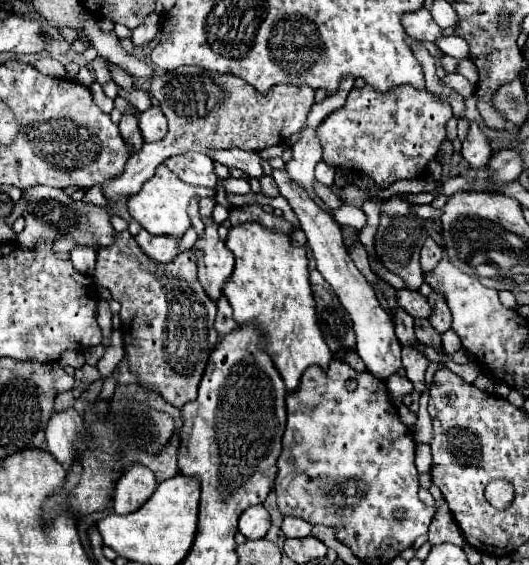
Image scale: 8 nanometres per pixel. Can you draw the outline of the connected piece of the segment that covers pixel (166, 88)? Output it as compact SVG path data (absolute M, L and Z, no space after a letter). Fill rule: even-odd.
M181 66L181 70L165 72L153 76L149 90L161 104L163 114L169 120L169 132L165 138L143 144L141 152L133 154L123 174L113 176L101 184L101 192L107 200L127 200L137 194L165 158L183 154L183 152L203 152L209 150L231 150L241 148L247 152L259 152L263 148L283 144L291 138L307 120L309 108L313 106L313 90L307 86L273 86L273 92L259 96L253 86L243 82L237 76L227 74L209 74L207 70Z

